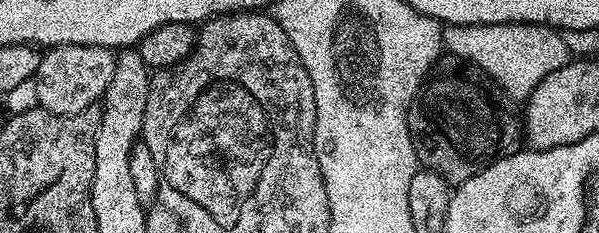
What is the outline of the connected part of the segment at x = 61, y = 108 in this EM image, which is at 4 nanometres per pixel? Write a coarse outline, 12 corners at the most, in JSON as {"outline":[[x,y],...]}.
{"outline":[[93,45],[48,48],[37,101],[80,115],[104,96],[117,55]]}

